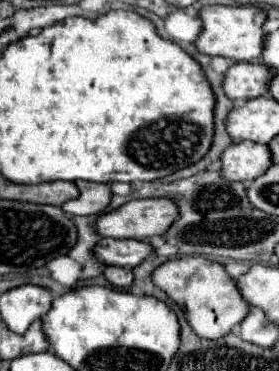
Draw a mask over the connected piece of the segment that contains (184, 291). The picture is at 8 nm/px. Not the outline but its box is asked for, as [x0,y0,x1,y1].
[153,256,251,340]

